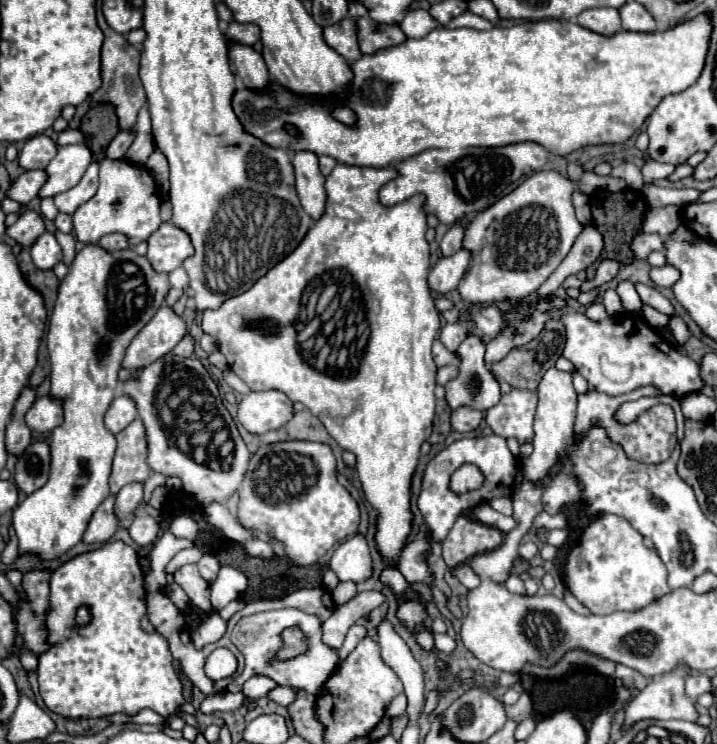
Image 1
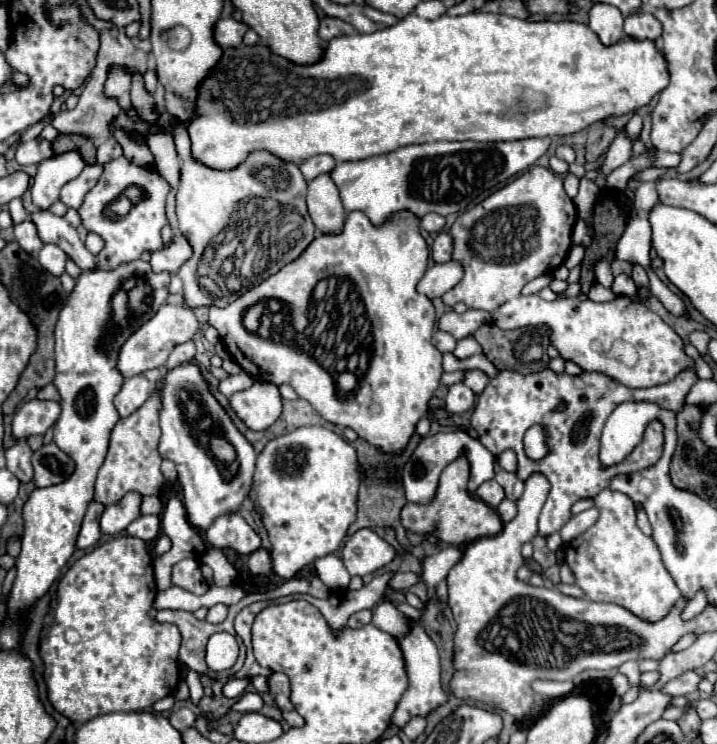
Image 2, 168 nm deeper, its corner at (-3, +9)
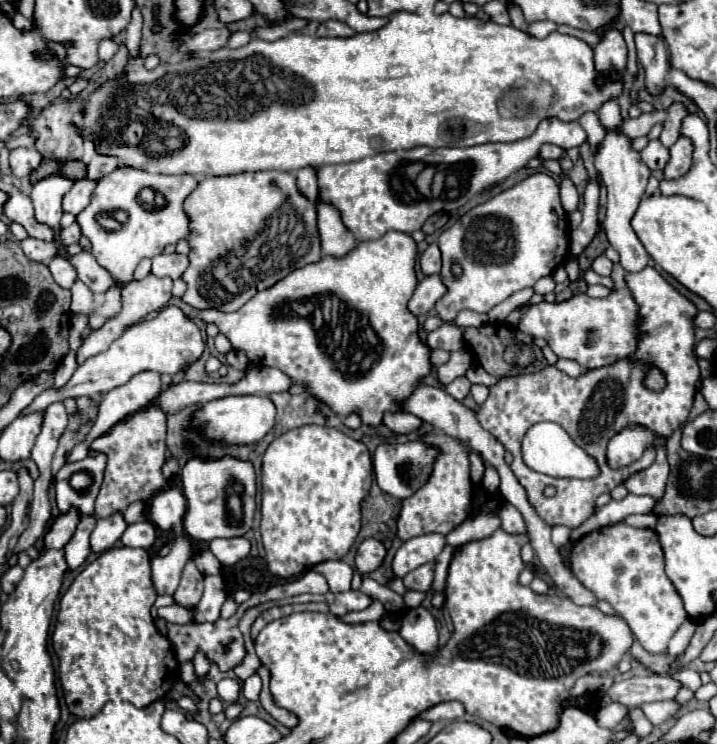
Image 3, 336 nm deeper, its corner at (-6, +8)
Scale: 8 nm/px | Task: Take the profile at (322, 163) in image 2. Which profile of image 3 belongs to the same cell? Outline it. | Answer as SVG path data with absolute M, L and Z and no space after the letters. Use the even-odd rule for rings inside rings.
M302 168L296 172L296 184L302 196L310 202L318 200L318 184L316 184L316 168Z

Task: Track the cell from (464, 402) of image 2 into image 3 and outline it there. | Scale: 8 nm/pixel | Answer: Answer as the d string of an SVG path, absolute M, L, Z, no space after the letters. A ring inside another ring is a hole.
M460 376L460 378L456 378L454 382L450 382L448 386L446 386L446 392L450 394L450 396L454 396L456 400L462 400L468 392L470 392L470 380L466 378L466 376Z

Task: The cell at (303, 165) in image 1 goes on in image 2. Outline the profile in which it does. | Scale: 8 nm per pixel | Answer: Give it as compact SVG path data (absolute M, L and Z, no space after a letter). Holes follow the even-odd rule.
M329 173L315 177L307 183L307 207L319 233L339 233L345 219L345 209L339 199L339 189Z

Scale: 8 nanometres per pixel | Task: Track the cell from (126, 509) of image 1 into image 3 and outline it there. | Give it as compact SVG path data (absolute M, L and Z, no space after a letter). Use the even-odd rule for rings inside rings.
M112 514L110 518L102 518L96 522L96 528L92 530L92 536L90 536L90 550L94 554L102 554L106 550L110 550L116 540L122 536L122 532L126 530L126 522L122 518L122 514Z

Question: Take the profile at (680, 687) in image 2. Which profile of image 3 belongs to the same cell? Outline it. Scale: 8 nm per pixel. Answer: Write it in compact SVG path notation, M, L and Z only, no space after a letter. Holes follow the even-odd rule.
M658 674L626 678L626 680L614 682L612 686L610 686L610 698L624 706L640 706L644 702L672 700L680 690L680 684L676 680L664 678Z

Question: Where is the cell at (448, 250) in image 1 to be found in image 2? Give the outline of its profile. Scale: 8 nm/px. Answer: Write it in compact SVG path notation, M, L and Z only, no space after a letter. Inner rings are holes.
M447 231L439 233L437 239L435 239L435 243L433 243L433 259L435 259L437 263L451 261L451 245L453 245L451 233L447 233Z

